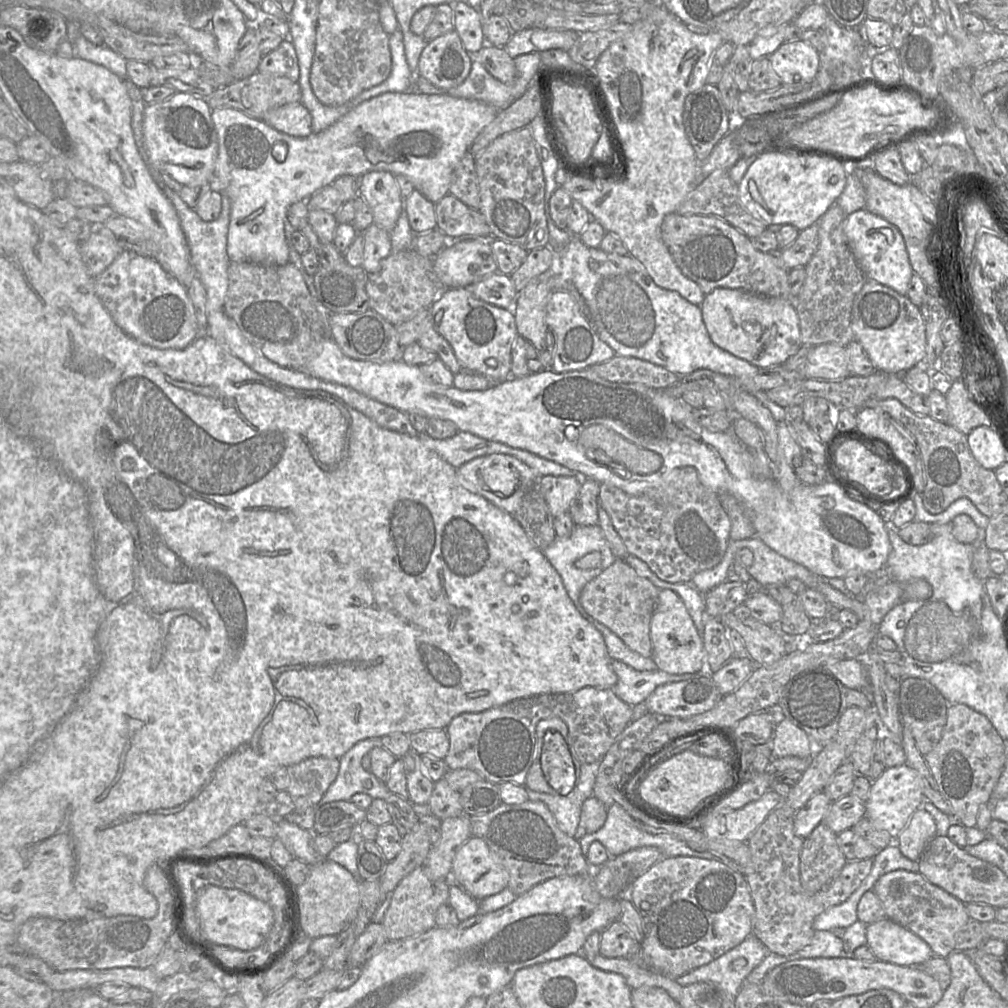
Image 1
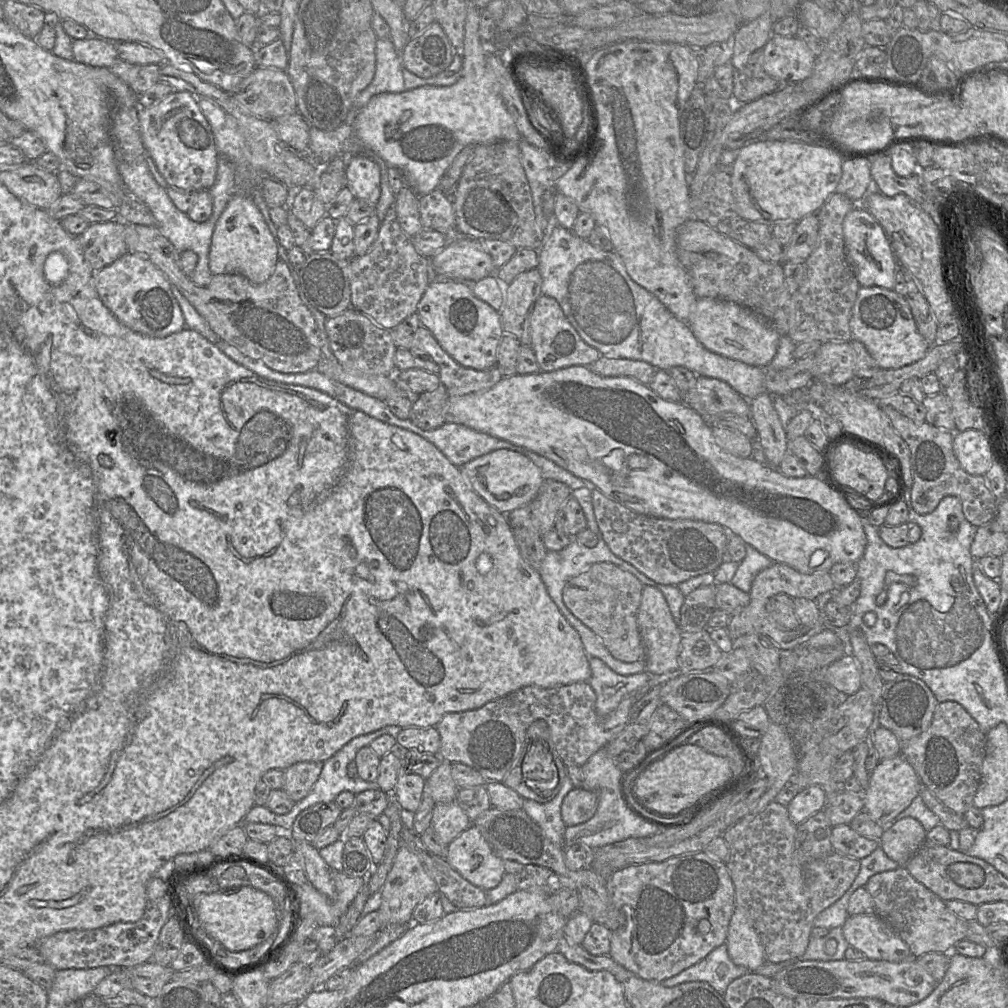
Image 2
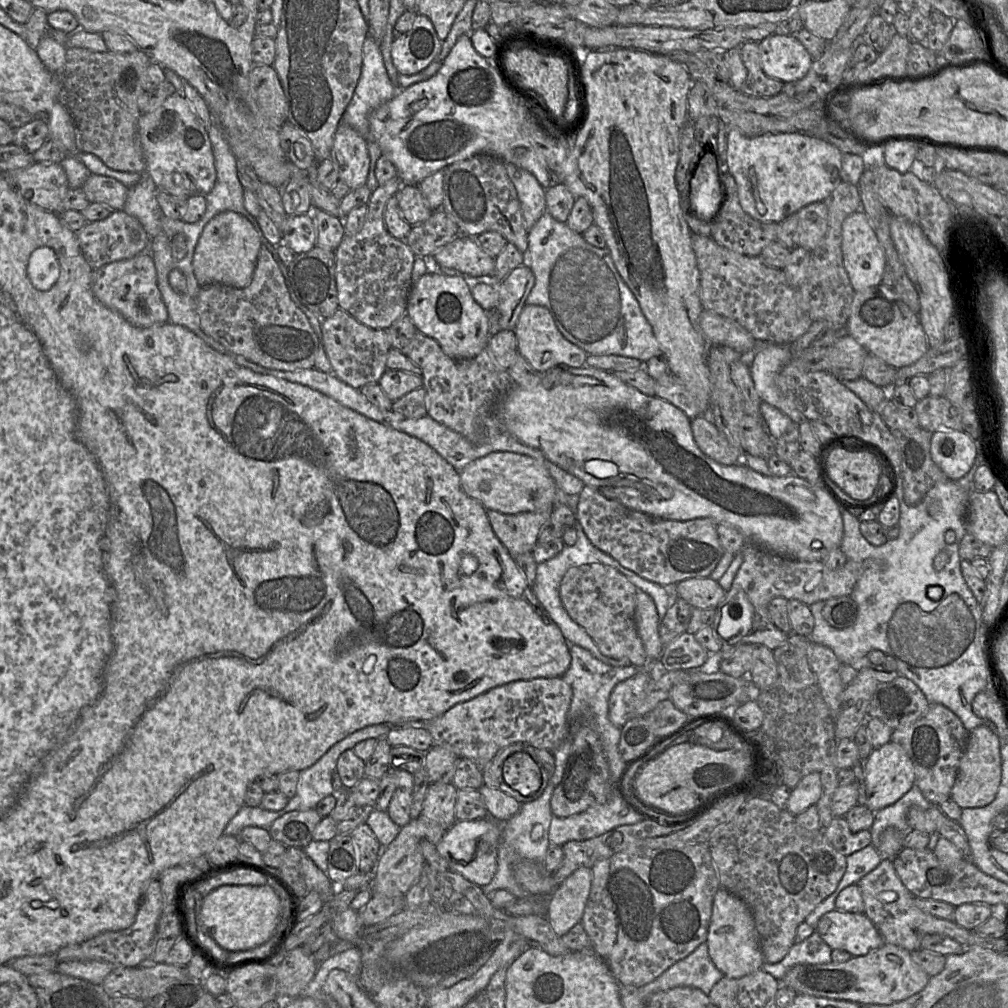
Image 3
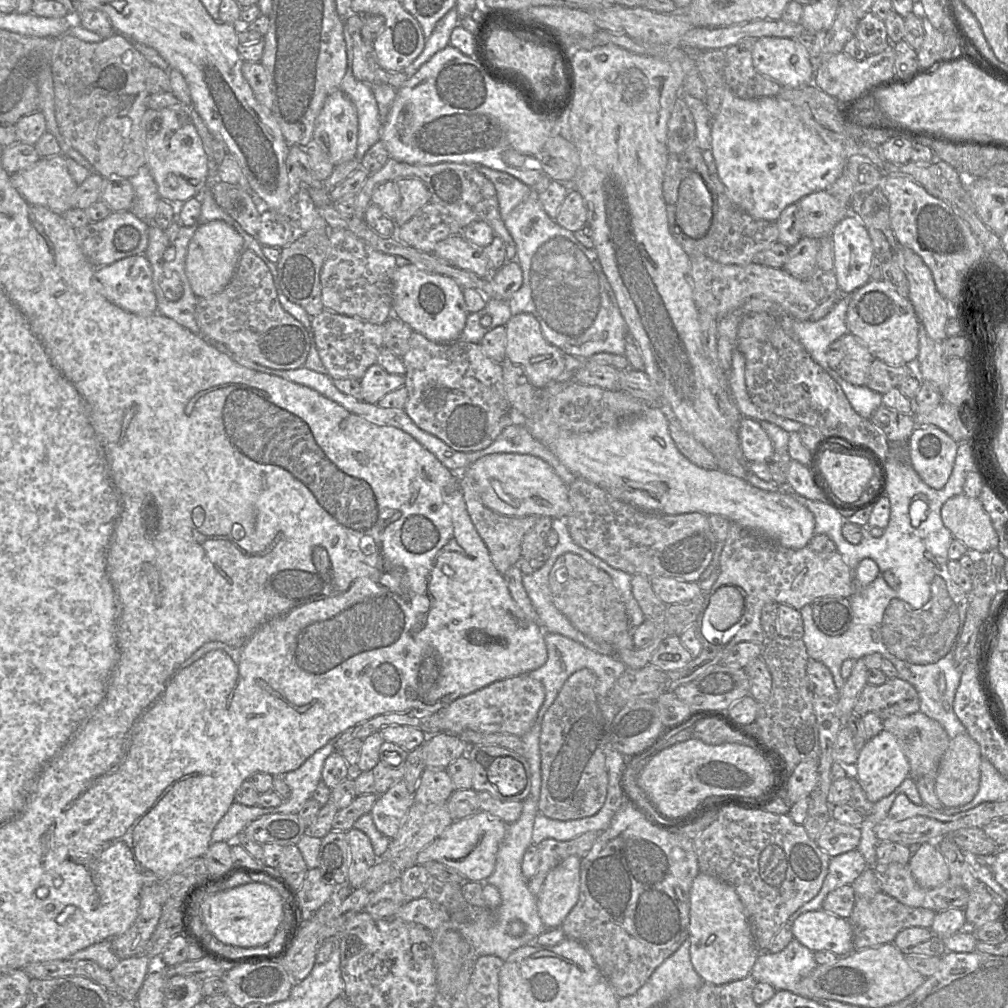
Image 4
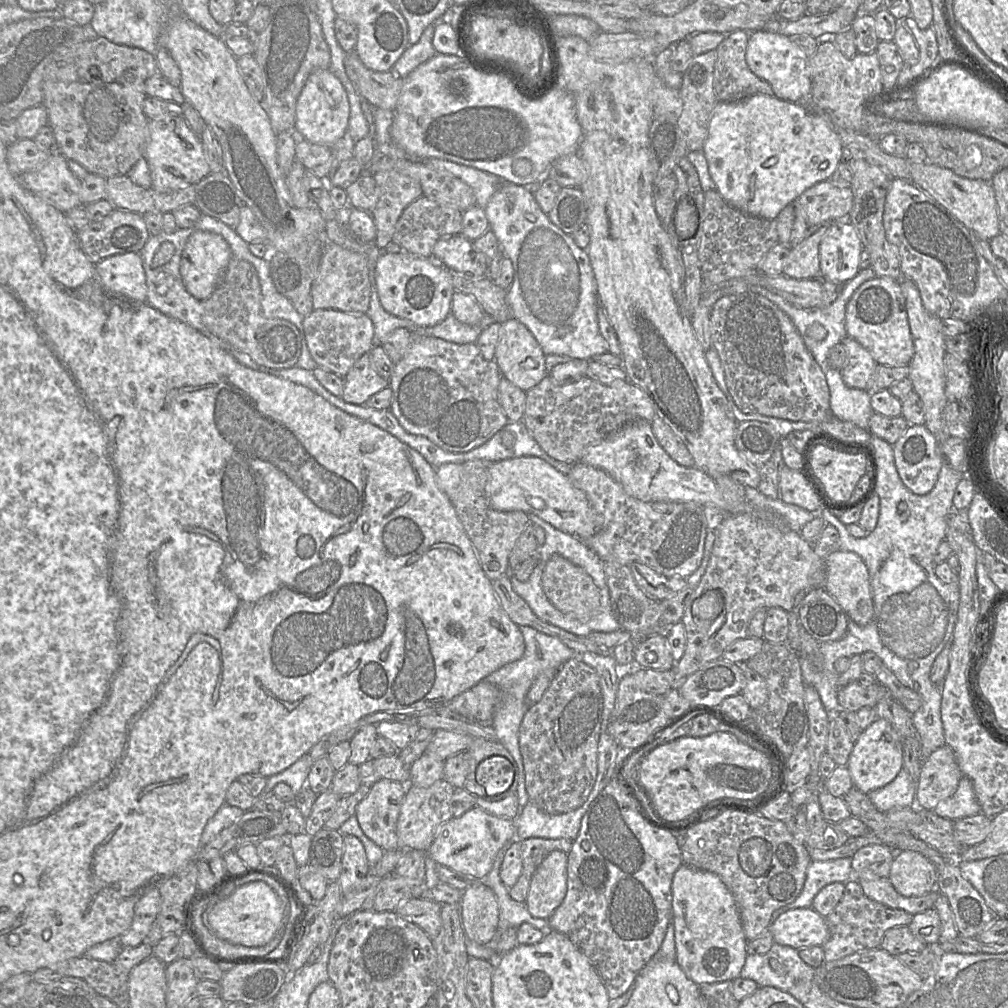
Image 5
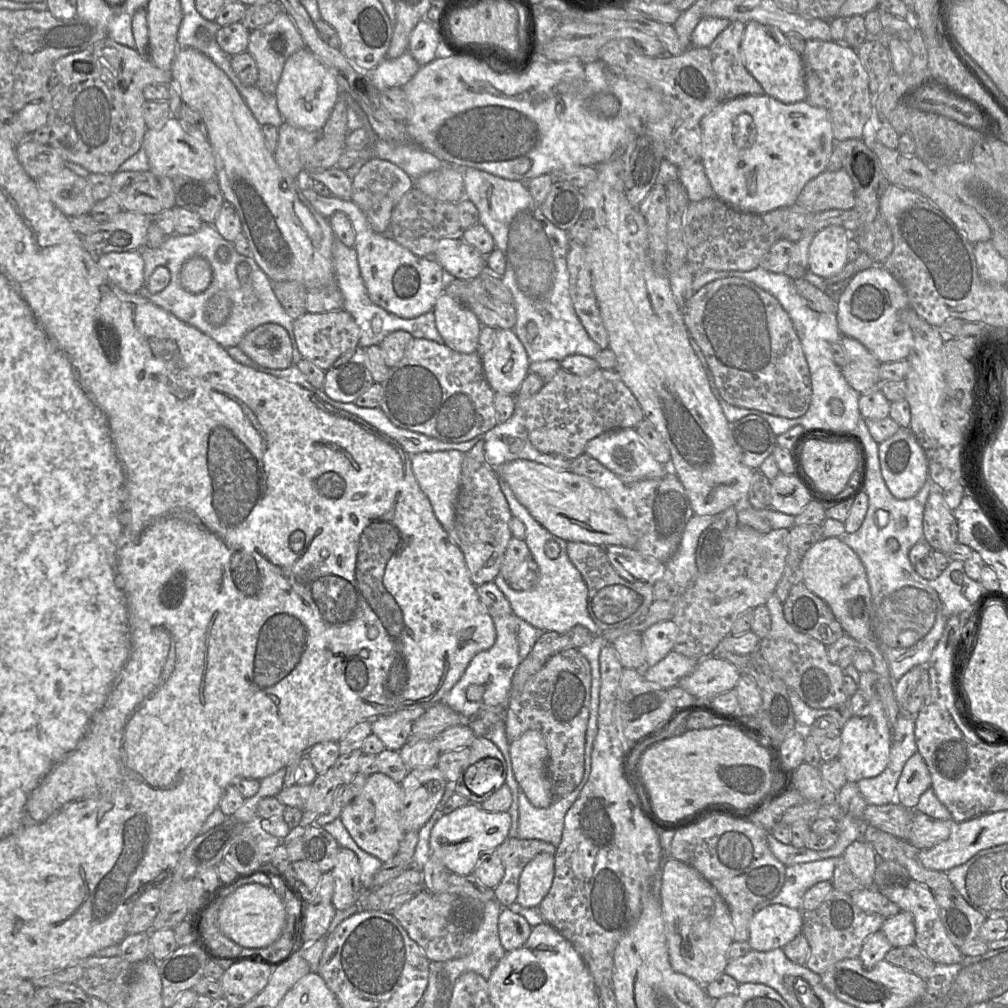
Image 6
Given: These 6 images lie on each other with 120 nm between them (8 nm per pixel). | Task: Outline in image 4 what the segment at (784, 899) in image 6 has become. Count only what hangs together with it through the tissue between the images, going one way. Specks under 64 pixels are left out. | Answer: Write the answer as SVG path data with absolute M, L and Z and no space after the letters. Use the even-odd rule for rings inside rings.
M856 849L830 858L827 876L818 894L802 905L792 916L822 909L826 895L834 889L851 885L866 869L868 864L864 856Z

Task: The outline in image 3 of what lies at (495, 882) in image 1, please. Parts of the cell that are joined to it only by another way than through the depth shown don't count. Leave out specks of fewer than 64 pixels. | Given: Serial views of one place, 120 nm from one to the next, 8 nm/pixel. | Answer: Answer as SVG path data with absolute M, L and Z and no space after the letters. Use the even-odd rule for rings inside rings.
M491 817L456 821L436 844L437 851L446 860L450 871L462 875L480 887L486 886L497 870L501 824Z

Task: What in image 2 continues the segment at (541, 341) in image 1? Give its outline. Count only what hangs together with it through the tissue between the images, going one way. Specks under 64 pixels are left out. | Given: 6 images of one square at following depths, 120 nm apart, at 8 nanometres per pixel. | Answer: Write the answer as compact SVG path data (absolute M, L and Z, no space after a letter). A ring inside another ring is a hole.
M537 268L519 274L509 285L499 310L501 327L505 335L515 336L520 345L530 347L530 315L536 300L542 296L542 278Z

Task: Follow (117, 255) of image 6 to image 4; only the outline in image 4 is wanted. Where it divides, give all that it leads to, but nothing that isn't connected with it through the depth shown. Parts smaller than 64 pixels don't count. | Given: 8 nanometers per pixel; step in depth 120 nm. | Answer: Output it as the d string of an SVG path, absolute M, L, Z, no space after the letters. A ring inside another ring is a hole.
M144 254L126 257L110 265L95 268L94 278L103 296L116 307L135 315L160 315L157 314L152 268Z

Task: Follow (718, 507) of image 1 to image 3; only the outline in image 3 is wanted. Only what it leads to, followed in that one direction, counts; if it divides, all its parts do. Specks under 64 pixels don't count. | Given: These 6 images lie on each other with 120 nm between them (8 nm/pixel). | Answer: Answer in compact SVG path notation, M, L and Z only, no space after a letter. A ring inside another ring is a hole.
M587 485L579 493L575 515L577 525L595 547L613 557L624 568L662 586L676 585L689 578L708 578L724 552L718 537L717 524L711 519L677 521L650 516L609 500Z

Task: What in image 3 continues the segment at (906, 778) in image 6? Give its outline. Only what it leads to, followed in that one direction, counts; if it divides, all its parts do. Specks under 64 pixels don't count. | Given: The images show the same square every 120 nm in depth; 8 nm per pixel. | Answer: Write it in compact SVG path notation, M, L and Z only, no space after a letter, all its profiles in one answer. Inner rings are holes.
M986 725L978 727L969 735L965 753L960 761L951 797L962 809L979 808L991 804L1002 779L1001 741Z

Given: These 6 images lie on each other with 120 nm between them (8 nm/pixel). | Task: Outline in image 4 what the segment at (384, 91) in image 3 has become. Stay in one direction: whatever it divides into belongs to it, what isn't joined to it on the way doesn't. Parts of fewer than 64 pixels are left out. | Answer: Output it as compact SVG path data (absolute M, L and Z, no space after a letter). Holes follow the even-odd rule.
M350 66L341 81L340 89L354 104L358 117L356 159L360 162L366 151L380 140L382 120L372 86L354 78Z

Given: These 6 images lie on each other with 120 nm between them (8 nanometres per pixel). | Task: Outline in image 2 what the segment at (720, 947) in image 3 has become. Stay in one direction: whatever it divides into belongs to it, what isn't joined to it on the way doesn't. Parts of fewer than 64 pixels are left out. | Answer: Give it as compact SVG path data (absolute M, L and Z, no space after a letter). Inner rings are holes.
M735 906L725 945L731 961L749 972L764 964L765 955L756 930L745 913Z

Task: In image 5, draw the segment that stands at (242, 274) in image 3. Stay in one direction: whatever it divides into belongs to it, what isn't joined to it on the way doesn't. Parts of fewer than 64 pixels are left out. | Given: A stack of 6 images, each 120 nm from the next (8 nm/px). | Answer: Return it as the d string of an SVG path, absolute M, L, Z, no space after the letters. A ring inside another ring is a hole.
M195 230L180 262L181 278L188 293L198 301L208 299L231 259L230 246L221 235Z

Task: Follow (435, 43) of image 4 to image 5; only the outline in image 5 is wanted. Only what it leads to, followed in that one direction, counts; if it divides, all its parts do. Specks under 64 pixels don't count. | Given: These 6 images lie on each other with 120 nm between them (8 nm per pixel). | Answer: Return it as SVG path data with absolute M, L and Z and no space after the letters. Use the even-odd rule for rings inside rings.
M436 23L430 24L424 30L420 40L410 45L404 51L390 71L393 71L400 78L404 79L418 66L425 63L436 54L432 44L435 24Z

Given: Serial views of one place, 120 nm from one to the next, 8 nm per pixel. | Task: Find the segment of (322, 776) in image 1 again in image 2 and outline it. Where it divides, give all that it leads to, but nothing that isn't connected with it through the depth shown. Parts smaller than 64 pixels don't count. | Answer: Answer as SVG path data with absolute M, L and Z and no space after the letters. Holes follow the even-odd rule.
M298 762L284 770L283 790L298 802L309 794L323 768L323 762Z

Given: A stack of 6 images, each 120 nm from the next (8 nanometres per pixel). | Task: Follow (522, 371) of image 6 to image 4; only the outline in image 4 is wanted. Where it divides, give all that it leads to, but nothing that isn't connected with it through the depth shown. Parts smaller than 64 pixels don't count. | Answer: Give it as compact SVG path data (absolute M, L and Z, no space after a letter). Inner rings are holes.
M528 313L512 316L505 325L506 330L506 360L521 367L535 388L543 388L556 381L565 369L565 355L557 347L549 344L541 332L539 322Z

